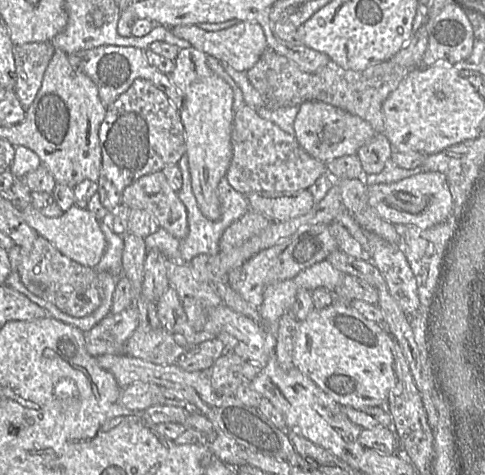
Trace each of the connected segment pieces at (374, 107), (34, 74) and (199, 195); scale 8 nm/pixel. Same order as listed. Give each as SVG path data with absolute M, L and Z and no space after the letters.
M266 49L246 73L266 105L292 107L307 101L321 101L357 115L369 122L376 133L384 134L382 105L389 94L413 70L392 61L384 61L364 70L345 70L330 61L316 73L302 71L297 64L272 49Z
M52 42L14 45L16 66L14 92L24 109L27 109L34 101L55 51L56 47Z
M196 48L180 49L169 78L183 99L179 110L185 132L185 155L188 159L191 187L201 212L215 221L222 215L218 187L233 156L231 133L235 112L231 87L210 69L206 59L207 55Z

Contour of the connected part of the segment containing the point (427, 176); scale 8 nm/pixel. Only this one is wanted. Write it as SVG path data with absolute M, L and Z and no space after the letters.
M421 172L391 184L374 184L368 186L370 204L384 220L394 225L415 225L426 229L443 222L453 206L452 196L446 177L440 172Z

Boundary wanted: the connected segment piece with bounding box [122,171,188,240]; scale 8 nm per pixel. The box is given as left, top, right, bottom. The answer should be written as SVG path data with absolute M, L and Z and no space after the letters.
M162 171L142 176L127 186L122 206L149 212L160 227L179 240L188 235L187 210Z

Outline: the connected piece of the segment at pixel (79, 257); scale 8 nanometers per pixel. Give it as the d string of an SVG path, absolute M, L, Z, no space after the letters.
M15 202L14 204L20 209L26 223L64 256L91 268L100 262L106 249L106 240L100 227L100 221L86 208L74 205L64 211L60 217L49 218L34 209L32 205L20 208Z

